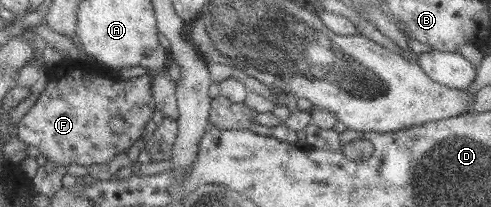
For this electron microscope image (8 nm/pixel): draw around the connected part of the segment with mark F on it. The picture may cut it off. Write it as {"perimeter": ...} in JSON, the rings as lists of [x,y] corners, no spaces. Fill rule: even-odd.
{"perimeter":[[[89,68],[79,78],[79,90],[75,80],[65,70],[63,86],[55,76],[48,80],[47,88],[40,93],[33,107],[19,122],[18,138],[27,145],[35,146],[48,160],[69,166],[80,164],[89,167],[91,164],[108,163],[120,152],[126,152],[133,143],[146,134],[145,127],[152,120],[157,109],[151,94],[152,78],[147,74],[135,78],[118,78],[116,76],[99,76],[89,80]],[[111,118],[125,118],[127,128],[124,136],[115,134],[109,128]]]}

